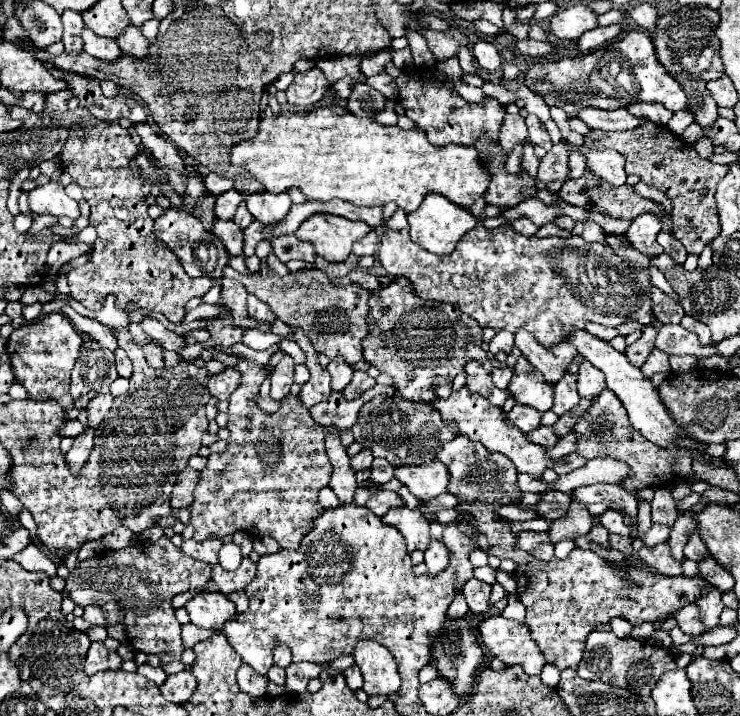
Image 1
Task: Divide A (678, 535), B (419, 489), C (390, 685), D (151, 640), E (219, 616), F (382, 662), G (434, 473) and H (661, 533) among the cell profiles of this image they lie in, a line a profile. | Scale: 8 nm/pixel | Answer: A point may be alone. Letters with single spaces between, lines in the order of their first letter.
A
B G
C F
D
E
H

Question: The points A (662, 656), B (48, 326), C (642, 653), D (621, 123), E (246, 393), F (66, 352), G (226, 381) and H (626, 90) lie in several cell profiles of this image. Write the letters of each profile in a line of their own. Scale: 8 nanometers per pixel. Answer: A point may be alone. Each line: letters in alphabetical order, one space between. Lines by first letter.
A C
B F
D
E
G
H

